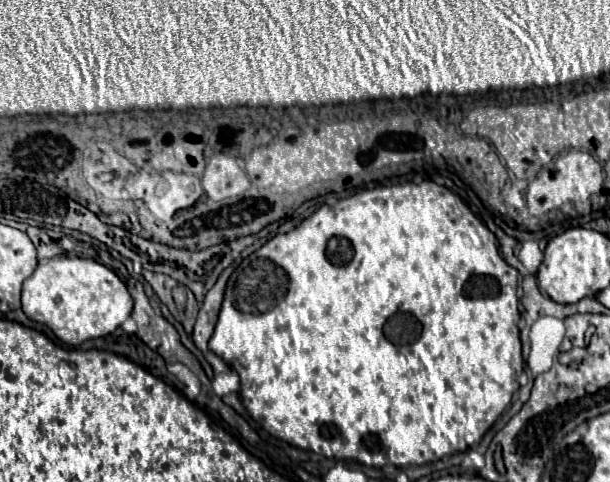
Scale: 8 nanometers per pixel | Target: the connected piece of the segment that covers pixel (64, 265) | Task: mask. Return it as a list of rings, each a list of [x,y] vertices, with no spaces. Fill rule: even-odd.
[[[51,258],[45,266],[39,264],[31,278],[25,280],[21,292],[23,312],[51,328],[59,340],[77,346],[91,338],[101,338],[115,332],[131,314],[133,298],[119,276],[95,260],[83,258]]]

